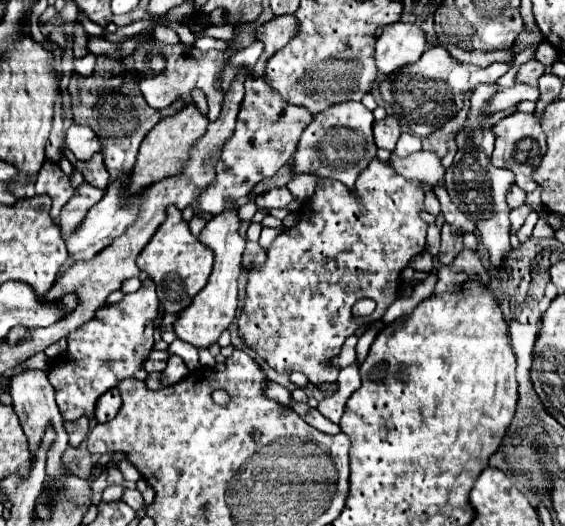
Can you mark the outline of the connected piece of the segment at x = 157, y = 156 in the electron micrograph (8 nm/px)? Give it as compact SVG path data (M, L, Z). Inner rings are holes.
M186 105L180 113L166 117L160 121L142 141L140 151L138 151L138 161L132 171L132 189L144 189L146 185L160 181L164 177L176 175L178 169L182 167L182 161L188 157L192 145L196 139L200 139L206 133L208 119L196 109L196 105Z

